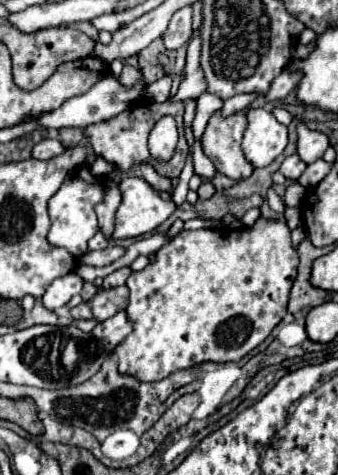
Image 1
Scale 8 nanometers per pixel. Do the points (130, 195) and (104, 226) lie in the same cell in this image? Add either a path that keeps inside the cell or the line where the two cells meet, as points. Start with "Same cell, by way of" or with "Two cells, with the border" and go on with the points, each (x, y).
Two cells, with the border (112, 237), (112, 233), (116, 222), (116, 213), (119, 209), (119, 204), (121, 203), (121, 191), (119, 190), (118, 183)

